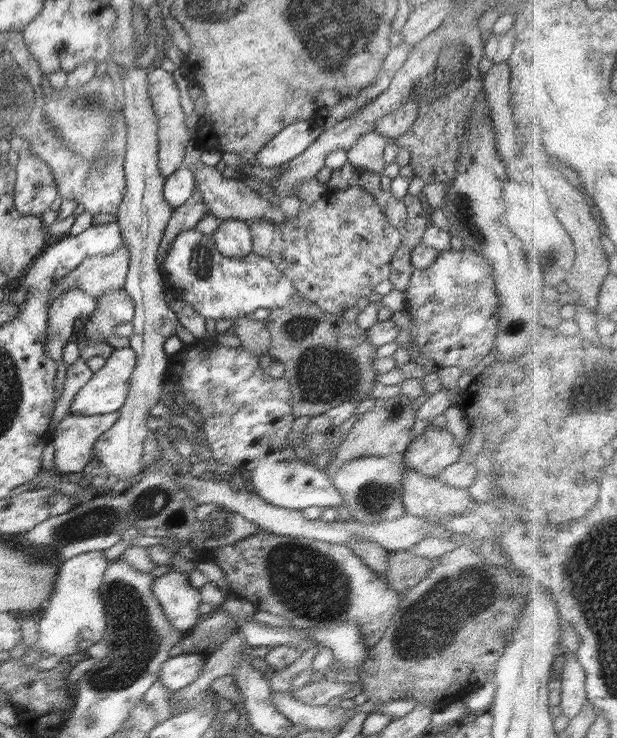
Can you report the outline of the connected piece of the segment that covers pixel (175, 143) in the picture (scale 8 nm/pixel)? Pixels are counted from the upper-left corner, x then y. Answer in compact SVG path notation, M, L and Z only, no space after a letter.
M149 66L146 69L148 74L148 95L154 110L155 116L158 118L158 167L162 177L166 180L174 175L174 172L184 166L187 145L193 140L188 126L186 126L186 114L181 106L182 96L181 87L178 80L172 78L172 73L163 70L161 67Z

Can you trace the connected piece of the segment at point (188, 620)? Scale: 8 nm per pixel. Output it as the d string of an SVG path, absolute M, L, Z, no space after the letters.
M170 570L153 580L151 592L173 628L188 633L200 620L201 592L192 588L187 573Z

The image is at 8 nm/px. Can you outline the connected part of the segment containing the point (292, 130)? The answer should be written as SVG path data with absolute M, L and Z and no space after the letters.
M297 121L286 126L267 146L254 157L254 166L266 168L280 167L306 151L320 135L315 122Z

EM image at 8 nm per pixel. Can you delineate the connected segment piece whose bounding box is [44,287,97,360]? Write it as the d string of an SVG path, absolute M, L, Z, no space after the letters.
M70 287L54 299L48 308L48 332L44 351L52 359L62 358L64 343L76 339L78 318L88 317L96 309L96 301L88 293Z

